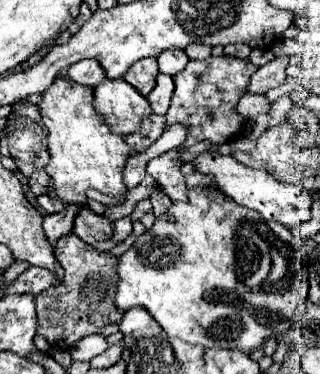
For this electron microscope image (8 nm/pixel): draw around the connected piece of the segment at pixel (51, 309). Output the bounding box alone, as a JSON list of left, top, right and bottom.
[36,234,124,350]

